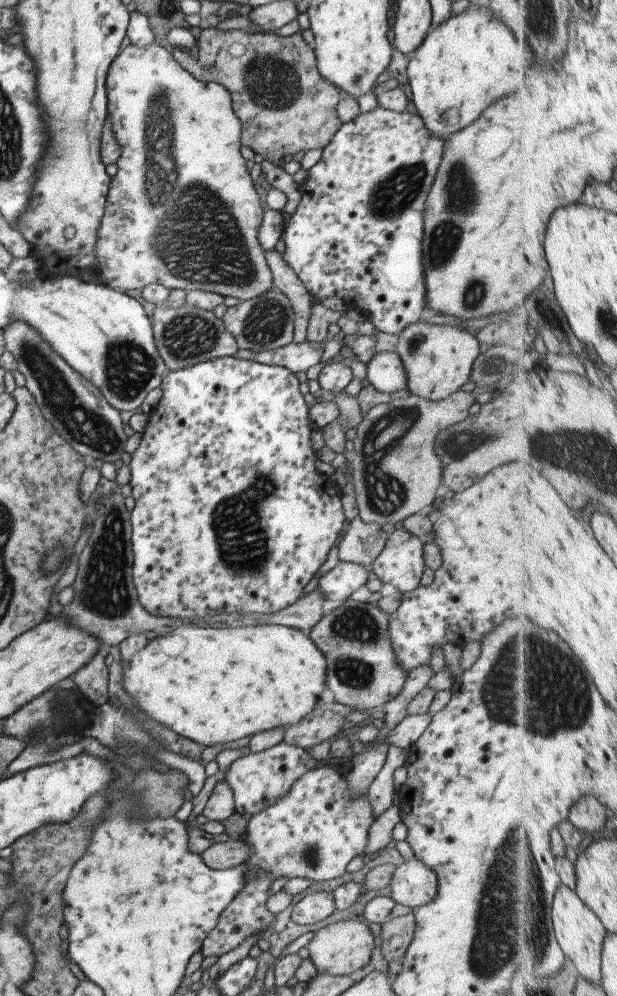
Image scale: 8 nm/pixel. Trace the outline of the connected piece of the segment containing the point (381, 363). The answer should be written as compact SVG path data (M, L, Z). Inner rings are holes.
M379 352L367 362L365 377L377 392L391 395L407 388L407 376L395 352Z

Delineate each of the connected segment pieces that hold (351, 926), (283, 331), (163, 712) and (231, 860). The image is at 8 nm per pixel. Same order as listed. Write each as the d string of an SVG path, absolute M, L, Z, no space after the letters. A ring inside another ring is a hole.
M359 918L342 919L313 931L313 937L305 946L309 952L308 960L313 964L317 974L332 976L350 975L354 970L369 961L373 949L374 938L367 925Z
M273 287L269 292L253 299L245 300L225 310L221 322L225 330L237 340L237 349L259 353L265 350L283 347L292 340L294 314L289 300Z
M266 624L243 628L205 628L205 630L193 630L189 636L185 632L185 636L146 640L146 644L141 650L133 652L133 656L129 658L129 666L124 665L121 676L123 676L123 691L131 697L133 709L136 709L143 718L155 720L157 724L163 724L166 732L183 736L196 744L201 744L201 746L214 746L215 744L227 744L227 742L233 742L240 738L251 740L258 732L287 726L287 724L293 725L304 719L305 716L309 715L309 712L313 711L313 706L325 689L325 668L325 660L321 652L301 631L282 625Z
M243 839L213 843L201 852L200 858L209 869L235 868L237 864L243 864L249 858L249 846Z

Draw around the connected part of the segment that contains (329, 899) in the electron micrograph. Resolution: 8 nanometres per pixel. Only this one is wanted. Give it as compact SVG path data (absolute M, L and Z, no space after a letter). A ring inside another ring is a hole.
M310 892L303 896L295 906L291 914L291 921L298 925L315 924L323 918L327 918L334 909L332 892Z

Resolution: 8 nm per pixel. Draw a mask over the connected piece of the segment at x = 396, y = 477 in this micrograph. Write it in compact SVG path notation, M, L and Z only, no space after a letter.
M455 391L443 400L423 400L415 394L408 394L406 398L391 398L385 404L371 407L365 416L355 426L355 439L350 444L349 462L355 504L359 511L359 518L365 524L392 524L401 522L408 515L424 513L432 505L441 489L441 460L435 456L433 444L435 436L448 426L456 425L469 415L469 406L474 402L470 392Z

